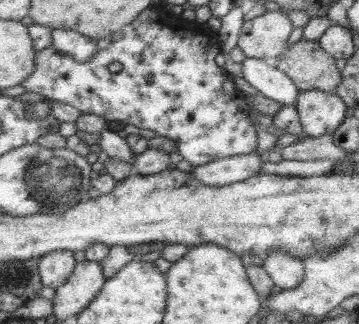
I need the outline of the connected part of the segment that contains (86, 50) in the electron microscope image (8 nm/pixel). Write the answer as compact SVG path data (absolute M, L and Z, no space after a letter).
M54 29L54 47L74 56L78 61L92 61L99 52L96 38L88 37L73 29Z

